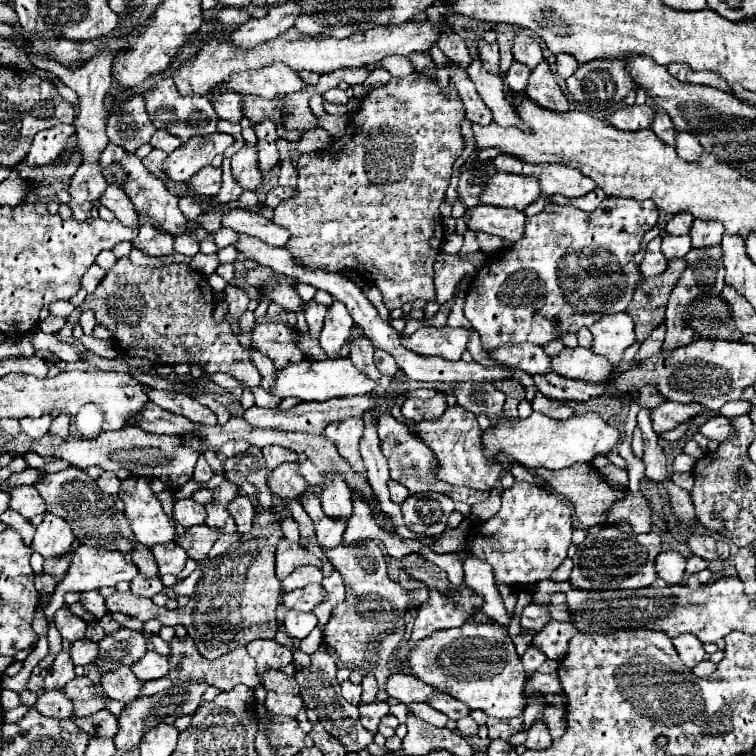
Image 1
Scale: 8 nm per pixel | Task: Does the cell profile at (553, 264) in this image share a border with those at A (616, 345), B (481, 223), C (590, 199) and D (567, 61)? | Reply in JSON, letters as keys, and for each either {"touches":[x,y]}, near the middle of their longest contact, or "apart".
{"A":{"touches":[605,315]},"B":{"touches":[524,233]},"C":{"touches":[578,207]},"D":"apart"}

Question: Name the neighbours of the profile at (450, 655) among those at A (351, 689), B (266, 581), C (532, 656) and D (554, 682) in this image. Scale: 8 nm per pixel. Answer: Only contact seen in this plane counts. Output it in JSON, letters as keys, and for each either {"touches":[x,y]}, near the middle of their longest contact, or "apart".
{"A":"apart","B":"apart","C":{"touches":[522,666]},"D":{"touches":[523,688]}}

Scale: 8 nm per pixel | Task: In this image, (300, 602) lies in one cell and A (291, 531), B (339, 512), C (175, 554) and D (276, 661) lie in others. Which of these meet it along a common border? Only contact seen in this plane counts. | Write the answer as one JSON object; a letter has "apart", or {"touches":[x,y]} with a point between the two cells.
{"A":"apart","B":"apart","C":"apart","D":"apart"}

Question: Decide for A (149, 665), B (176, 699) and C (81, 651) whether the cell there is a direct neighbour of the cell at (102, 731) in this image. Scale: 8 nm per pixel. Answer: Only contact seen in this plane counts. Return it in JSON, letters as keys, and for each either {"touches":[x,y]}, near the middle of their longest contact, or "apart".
{"A":"apart","B":{"touches":[117,728]},"C":"apart"}

